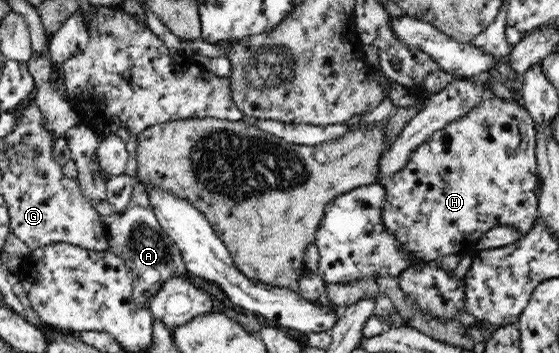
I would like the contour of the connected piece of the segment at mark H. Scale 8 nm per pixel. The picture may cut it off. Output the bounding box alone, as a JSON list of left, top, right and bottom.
[383,97,540,262]

